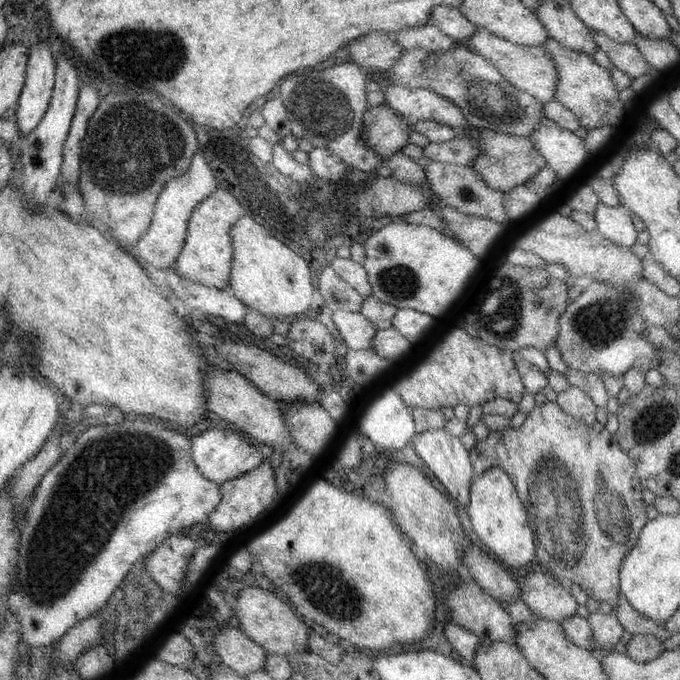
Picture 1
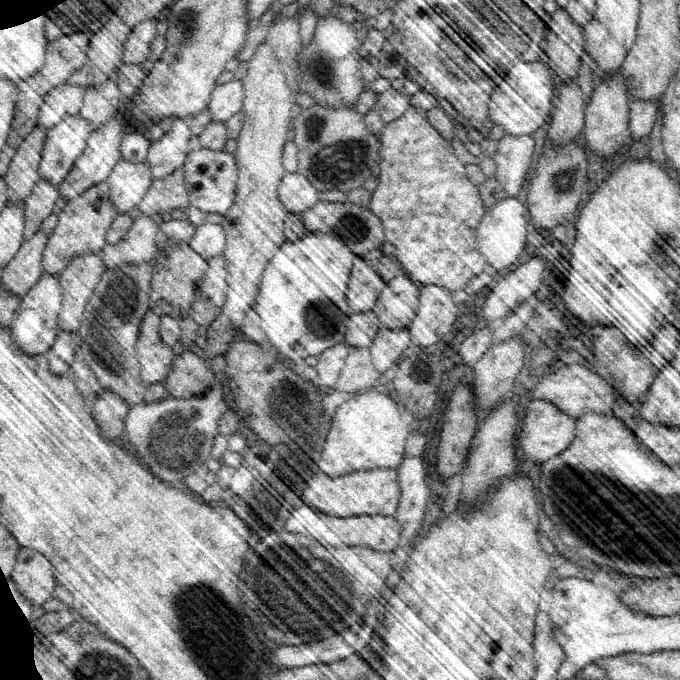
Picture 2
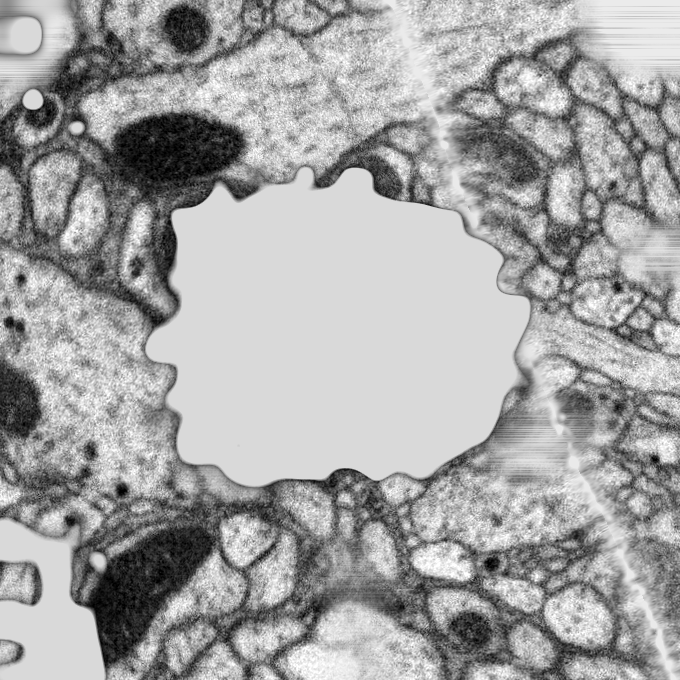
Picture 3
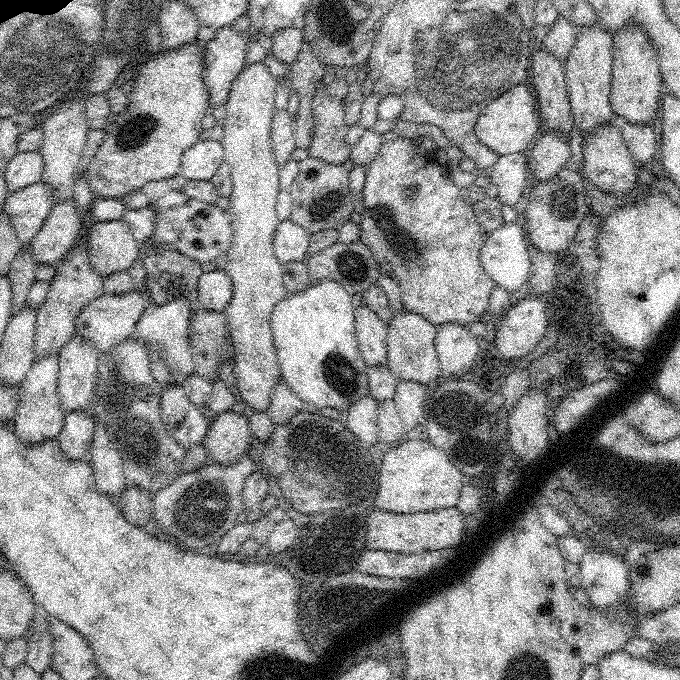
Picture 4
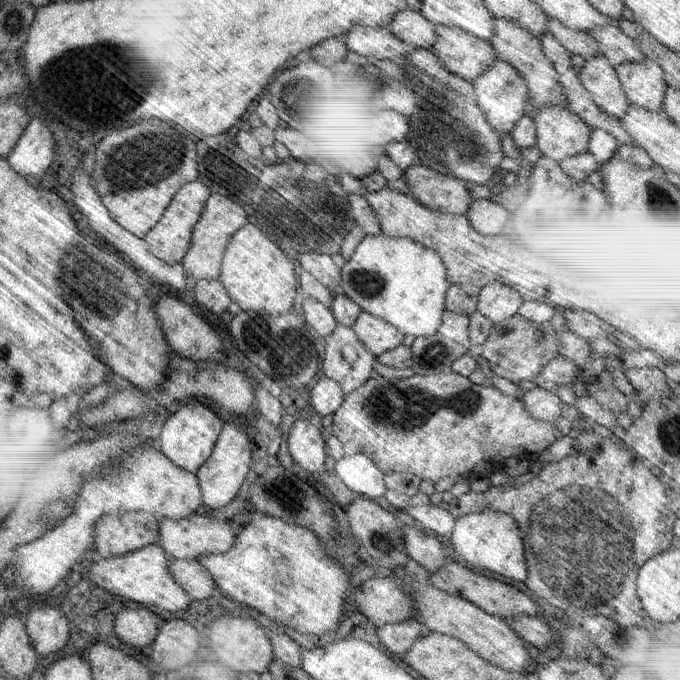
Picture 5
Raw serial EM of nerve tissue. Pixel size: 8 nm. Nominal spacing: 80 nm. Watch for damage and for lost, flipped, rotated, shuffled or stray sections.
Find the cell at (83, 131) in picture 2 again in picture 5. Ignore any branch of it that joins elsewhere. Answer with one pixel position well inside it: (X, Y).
(642, 80)

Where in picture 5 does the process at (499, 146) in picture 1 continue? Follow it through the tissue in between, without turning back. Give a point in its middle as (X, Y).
(434, 192)

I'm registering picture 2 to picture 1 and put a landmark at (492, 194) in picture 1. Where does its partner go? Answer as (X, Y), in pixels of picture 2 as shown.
(207, 263)

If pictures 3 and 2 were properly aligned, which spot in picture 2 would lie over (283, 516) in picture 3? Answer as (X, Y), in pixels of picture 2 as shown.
(509, 406)

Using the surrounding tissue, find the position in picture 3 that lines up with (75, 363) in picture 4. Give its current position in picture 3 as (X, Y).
(539, 129)

